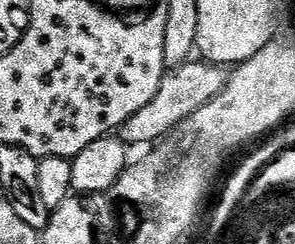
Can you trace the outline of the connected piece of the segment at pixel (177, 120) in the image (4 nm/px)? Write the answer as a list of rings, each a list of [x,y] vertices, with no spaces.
[[[189,59],[176,69],[165,72],[158,95],[138,111],[118,130],[118,136],[125,145],[135,147],[135,145],[148,145],[151,141],[156,141],[159,137],[164,137],[168,132],[179,130],[187,121],[190,115],[194,115],[210,99],[214,99],[224,90],[229,74],[219,65],[209,65],[203,59]]]

